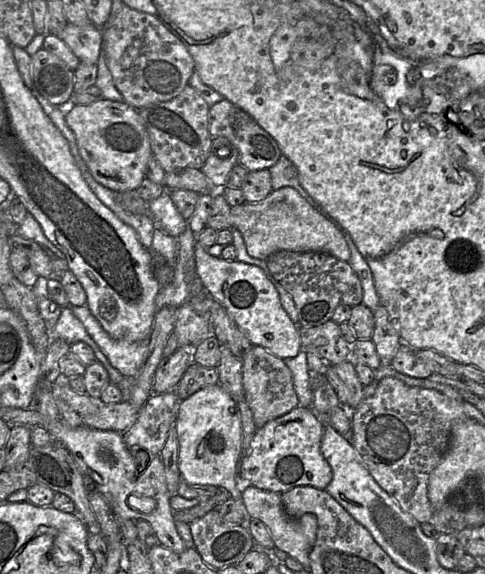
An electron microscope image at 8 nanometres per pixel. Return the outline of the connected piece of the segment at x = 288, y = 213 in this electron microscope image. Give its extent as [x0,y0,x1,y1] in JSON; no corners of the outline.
[231,186,351,262]

